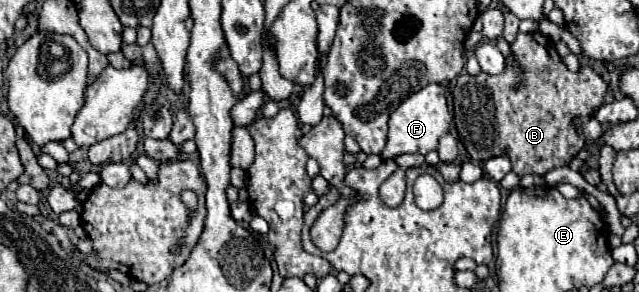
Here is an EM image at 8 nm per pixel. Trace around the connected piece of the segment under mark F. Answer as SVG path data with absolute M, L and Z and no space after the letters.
M431 83L423 87L421 91L413 93L409 99L405 99L389 117L389 131L387 131L387 145L381 153L383 159L393 159L401 153L421 153L427 155L429 151L437 149L437 141L441 135L449 131L451 115L447 109L445 91L441 85Z

